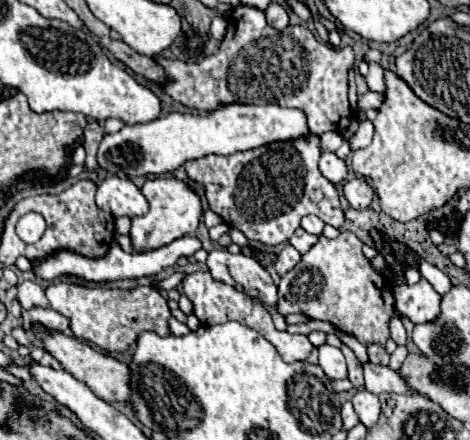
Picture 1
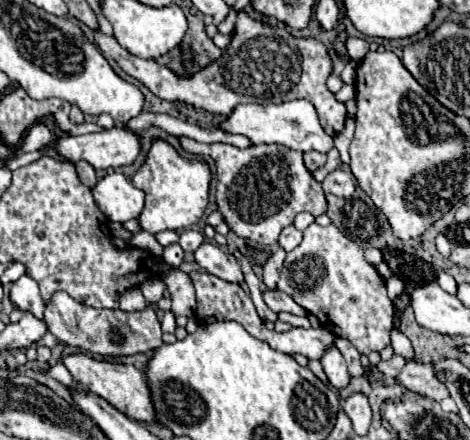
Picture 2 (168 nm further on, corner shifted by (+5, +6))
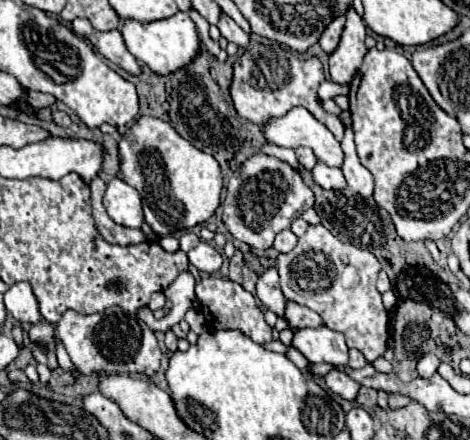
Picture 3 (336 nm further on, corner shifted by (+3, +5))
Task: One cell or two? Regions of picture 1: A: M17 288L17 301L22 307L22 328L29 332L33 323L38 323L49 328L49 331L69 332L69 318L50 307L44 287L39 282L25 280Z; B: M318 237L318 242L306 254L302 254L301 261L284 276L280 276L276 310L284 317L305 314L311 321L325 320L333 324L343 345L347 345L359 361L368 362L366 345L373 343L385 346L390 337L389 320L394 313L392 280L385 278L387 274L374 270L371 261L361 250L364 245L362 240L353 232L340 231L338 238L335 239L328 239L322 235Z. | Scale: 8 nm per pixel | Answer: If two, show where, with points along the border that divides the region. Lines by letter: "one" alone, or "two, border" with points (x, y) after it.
A: two, border (49, 307), (35, 306), (22, 309)
B: two, border (337, 330), (340, 329), (354, 335), (365, 345)

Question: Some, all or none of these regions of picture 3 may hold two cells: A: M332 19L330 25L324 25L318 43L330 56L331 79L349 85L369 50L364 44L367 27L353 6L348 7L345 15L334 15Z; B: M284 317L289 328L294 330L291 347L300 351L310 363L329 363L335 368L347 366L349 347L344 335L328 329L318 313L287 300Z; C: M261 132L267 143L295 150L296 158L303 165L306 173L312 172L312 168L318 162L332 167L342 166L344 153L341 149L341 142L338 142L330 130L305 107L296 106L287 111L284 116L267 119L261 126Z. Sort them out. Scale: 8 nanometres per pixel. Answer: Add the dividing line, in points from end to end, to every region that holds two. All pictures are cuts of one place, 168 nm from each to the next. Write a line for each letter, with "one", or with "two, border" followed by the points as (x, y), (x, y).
A: two, border (345, 15), (338, 42), (328, 53)
B: two, border (323, 325), (315, 327), (305, 326), (294, 331)
C: two, border (295, 150), (299, 146), (306, 146), (318, 161)

